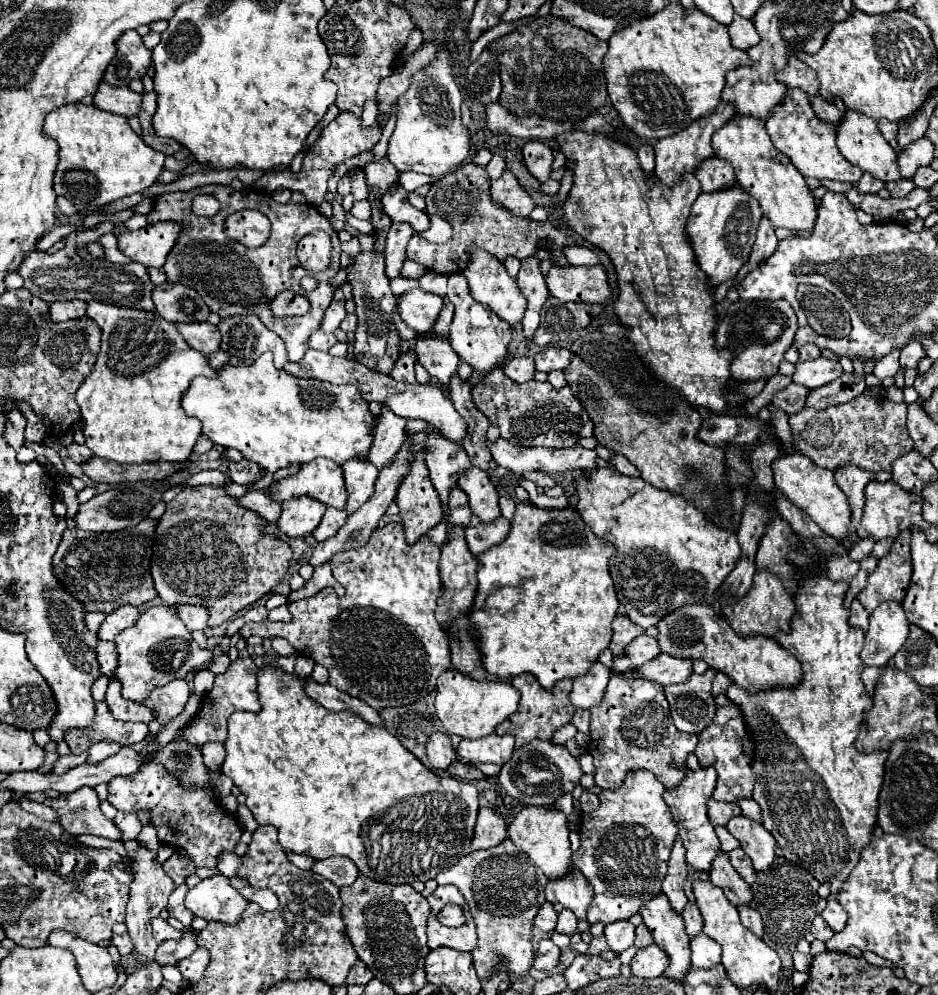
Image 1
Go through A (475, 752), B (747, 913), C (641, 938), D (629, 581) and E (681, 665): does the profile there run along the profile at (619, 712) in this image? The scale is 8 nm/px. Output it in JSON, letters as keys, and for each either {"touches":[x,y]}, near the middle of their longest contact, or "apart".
{"A":"apart","B":"apart","C":"apart","D":"apart","E":{"touches":[650,679]}}

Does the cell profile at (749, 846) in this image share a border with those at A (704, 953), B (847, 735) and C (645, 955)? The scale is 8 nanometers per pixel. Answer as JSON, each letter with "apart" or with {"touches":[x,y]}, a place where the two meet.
{"A":"apart","B":{"touches":[770,833]},"C":"apart"}

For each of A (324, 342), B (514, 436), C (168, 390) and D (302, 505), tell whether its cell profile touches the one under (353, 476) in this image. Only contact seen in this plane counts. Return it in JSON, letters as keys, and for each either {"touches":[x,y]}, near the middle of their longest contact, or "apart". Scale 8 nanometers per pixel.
{"A":"apart","B":"apart","C":"apart","D":"apart"}

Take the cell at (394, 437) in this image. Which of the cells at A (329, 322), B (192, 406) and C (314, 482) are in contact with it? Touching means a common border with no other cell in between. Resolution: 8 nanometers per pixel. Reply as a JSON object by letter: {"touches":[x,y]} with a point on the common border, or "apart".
{"A":"apart","B":{"touches":[373,438]},"C":"apart"}

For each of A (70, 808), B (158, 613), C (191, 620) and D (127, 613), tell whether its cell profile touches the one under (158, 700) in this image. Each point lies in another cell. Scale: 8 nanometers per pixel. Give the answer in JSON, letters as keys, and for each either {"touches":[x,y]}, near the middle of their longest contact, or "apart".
{"A":"apart","B":{"touches":[161,686]},"C":"apart","D":"apart"}

